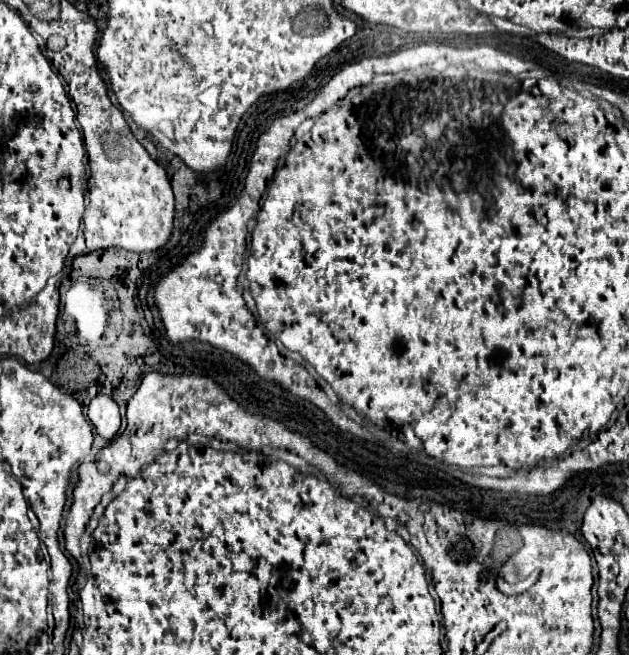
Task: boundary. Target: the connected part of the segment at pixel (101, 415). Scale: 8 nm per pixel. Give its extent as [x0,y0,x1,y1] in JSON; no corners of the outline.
[88,395,120,439]

